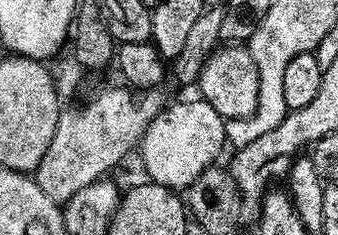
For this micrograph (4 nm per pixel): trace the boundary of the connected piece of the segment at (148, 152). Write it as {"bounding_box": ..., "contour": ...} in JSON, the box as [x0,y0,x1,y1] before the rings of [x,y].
{"bounding_box":[139,98,226,190],"contour":[[[194,98],[182,104],[173,102],[152,120],[141,137],[139,153],[145,172],[154,184],[174,190],[188,189],[203,170],[218,163],[221,147],[226,147],[225,120],[206,100]]]}

